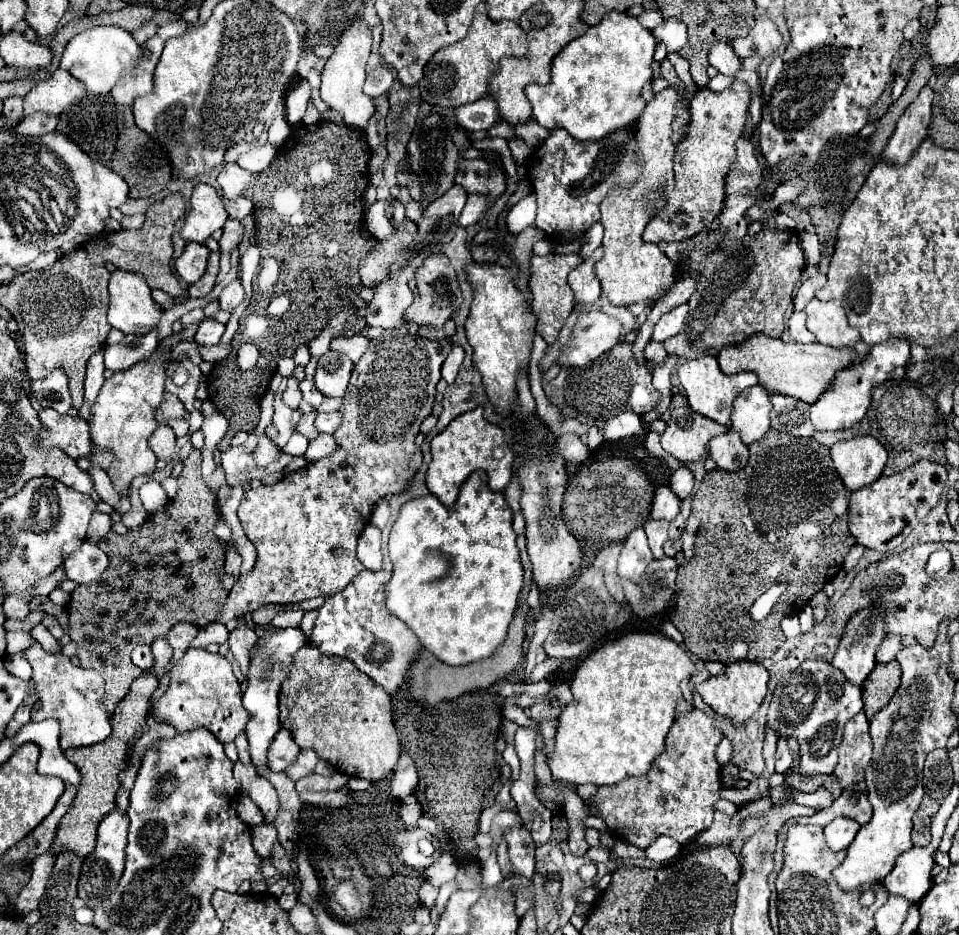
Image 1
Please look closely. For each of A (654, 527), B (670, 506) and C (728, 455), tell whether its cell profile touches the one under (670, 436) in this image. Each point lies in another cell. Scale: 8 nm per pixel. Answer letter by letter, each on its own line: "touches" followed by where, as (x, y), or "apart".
A: apart
B: apart
C: touches (712, 437)

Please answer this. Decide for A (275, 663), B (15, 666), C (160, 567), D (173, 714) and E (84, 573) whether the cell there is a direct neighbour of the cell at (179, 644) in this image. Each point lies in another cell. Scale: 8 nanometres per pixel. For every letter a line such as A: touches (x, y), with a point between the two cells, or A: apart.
A: apart
B: apart
C: touches (181, 622)
D: touches (182, 656)
E: apart

